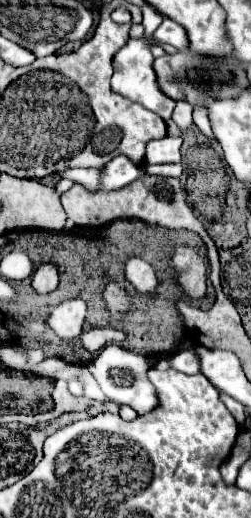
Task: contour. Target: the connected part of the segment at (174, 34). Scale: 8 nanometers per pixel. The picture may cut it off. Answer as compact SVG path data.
M163 17L163 23L157 27L157 31L153 33L153 39L157 43L167 43L173 47L187 47L187 33L183 31L181 25L175 25L175 21L171 21L169 17Z

